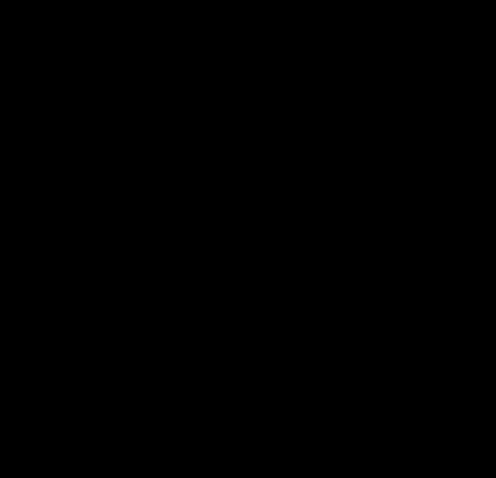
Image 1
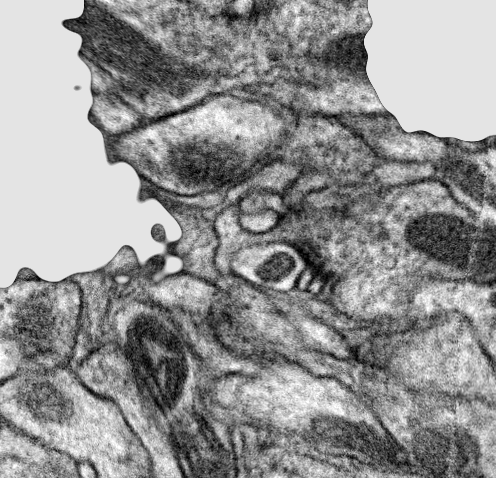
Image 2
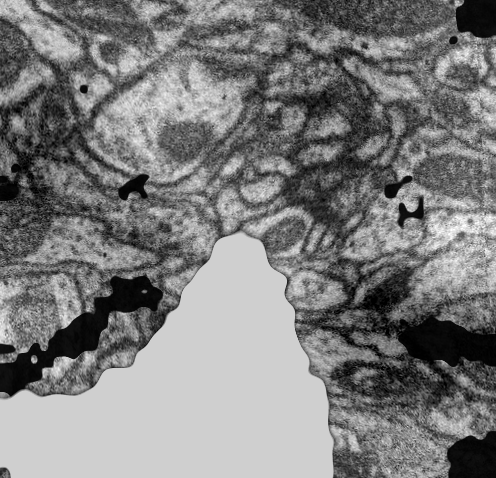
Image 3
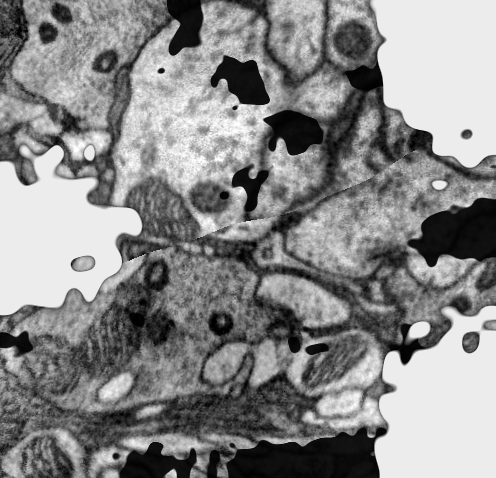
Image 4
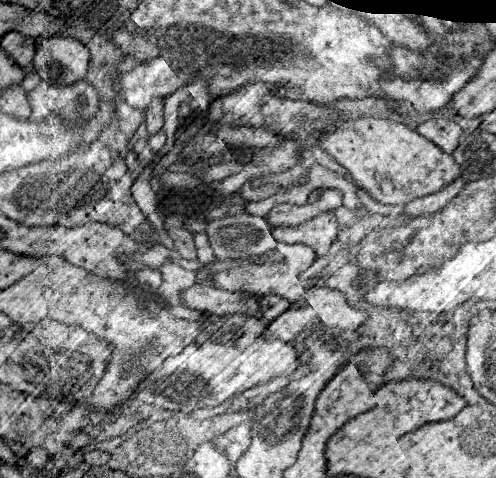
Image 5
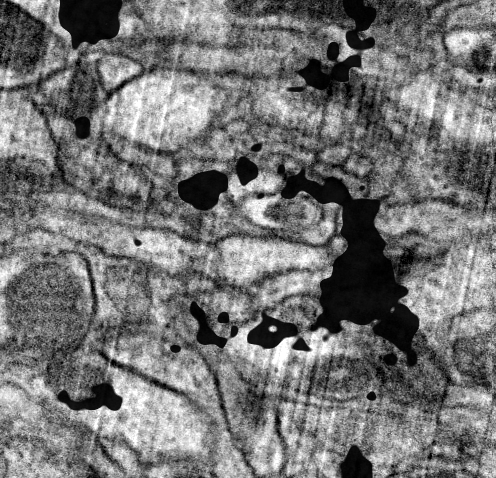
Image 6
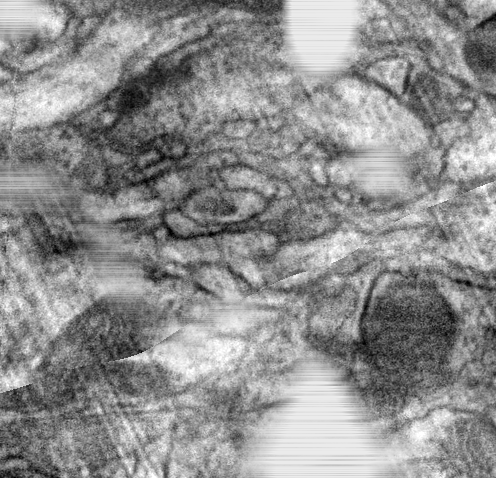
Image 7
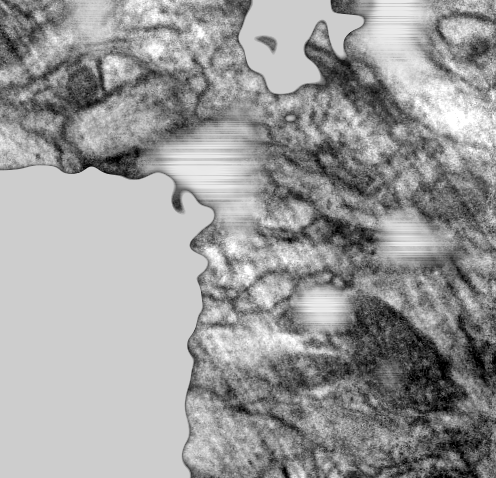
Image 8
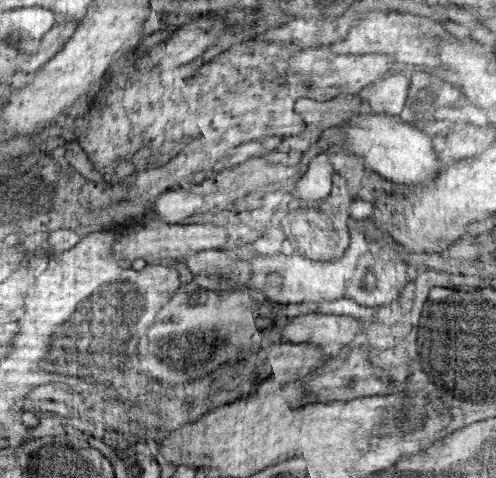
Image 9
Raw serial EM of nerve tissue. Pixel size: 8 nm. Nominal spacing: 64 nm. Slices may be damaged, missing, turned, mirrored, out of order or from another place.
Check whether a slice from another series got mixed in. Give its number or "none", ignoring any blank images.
4

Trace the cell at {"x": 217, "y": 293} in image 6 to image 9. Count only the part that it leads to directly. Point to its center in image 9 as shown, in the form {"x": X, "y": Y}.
{"x": 331, "y": 332}

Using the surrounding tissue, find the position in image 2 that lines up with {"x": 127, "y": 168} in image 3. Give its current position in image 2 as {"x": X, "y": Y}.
{"x": 150, "y": 176}

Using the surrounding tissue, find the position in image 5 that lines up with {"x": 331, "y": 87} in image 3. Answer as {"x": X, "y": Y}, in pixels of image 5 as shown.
{"x": 185, "y": 101}

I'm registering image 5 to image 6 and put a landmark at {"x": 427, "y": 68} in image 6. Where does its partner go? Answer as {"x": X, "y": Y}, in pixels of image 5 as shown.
{"x": 105, "y": 83}

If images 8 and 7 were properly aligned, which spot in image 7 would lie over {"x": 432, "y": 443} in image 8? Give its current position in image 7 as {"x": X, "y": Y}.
{"x": 18, "y": 444}

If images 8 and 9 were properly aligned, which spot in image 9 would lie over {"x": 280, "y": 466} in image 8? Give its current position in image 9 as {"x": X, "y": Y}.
{"x": 202, "y": 464}

